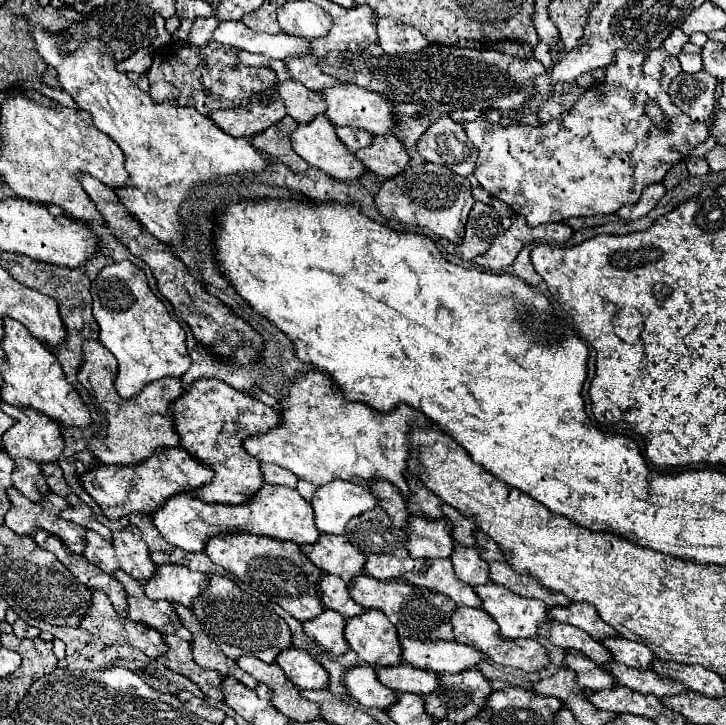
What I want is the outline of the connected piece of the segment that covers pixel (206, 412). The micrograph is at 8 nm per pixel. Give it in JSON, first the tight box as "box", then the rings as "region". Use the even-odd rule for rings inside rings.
{"box":[170,379,280,505],"region":[[[198,379],[178,397],[178,401],[170,403],[170,415],[174,417],[174,429],[180,435],[180,447],[214,471],[210,483],[192,491],[194,497],[208,503],[240,505],[264,485],[260,463],[244,451],[242,441],[256,431],[268,431],[280,423],[280,415],[272,407],[218,379]]]}

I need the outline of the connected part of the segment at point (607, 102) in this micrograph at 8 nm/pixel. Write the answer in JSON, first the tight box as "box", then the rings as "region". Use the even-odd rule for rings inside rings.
{"box":[462,47,708,225],"region":[[[664,47],[636,53],[620,49],[616,51],[614,63],[606,67],[606,79],[580,95],[572,111],[564,111],[560,119],[552,119],[538,127],[510,125],[504,129],[498,123],[490,123],[486,117],[462,123],[468,139],[478,149],[474,177],[490,195],[510,205],[516,215],[522,215],[528,225],[560,223],[570,217],[608,215],[616,213],[624,205],[638,203],[642,191],[650,183],[660,183],[674,163],[686,159],[698,143],[708,139],[704,123],[692,121],[668,97],[668,85],[680,71],[678,57],[668,55]],[[648,99],[656,99],[660,109],[666,113],[670,119],[670,131],[656,131],[652,121],[644,115]]]}

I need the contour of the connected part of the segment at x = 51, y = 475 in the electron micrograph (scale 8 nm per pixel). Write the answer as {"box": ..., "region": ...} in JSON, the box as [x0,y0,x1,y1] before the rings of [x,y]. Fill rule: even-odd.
{"box":[42,463,70,497],"region":[[[44,463],[42,465],[42,475],[44,475],[50,491],[54,491],[56,495],[64,497],[70,491],[64,477],[62,477],[62,469],[58,467],[58,463]]]}

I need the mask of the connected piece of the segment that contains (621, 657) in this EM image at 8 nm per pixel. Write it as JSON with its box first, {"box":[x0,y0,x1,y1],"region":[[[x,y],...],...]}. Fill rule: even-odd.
{"box":[602,637,654,671],"region":[[[608,637],[608,639],[602,639],[602,645],[612,653],[614,661],[618,661],[618,663],[624,663],[628,667],[636,667],[642,671],[652,667],[654,655],[642,643],[628,641],[624,637]]]}

